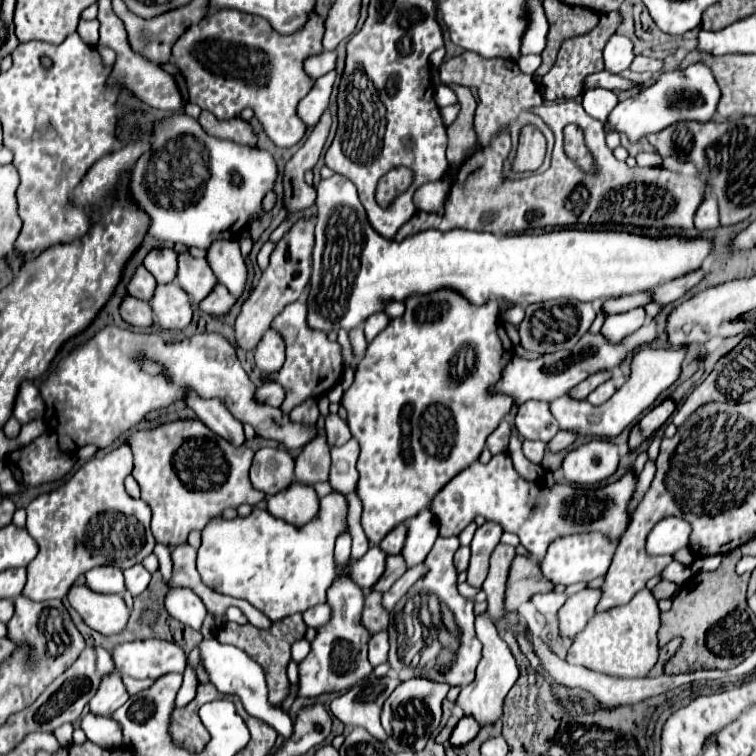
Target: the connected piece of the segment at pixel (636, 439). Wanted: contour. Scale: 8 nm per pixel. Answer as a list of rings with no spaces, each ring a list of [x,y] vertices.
[[[666,398],[666,400],[662,400],[658,406],[654,406],[648,414],[644,414],[644,416],[640,418],[640,422],[632,428],[632,432],[630,432],[630,444],[628,444],[628,446],[634,450],[634,448],[638,448],[644,440],[648,440],[648,436],[652,436],[652,434],[672,416],[672,412],[676,410],[676,406],[678,406],[676,400]]]

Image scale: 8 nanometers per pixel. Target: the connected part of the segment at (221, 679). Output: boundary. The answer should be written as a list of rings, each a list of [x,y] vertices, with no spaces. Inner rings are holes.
[[[216,638],[210,640],[202,640],[200,644],[200,652],[202,652],[202,662],[210,674],[212,684],[222,692],[222,694],[236,694],[242,698],[242,702],[246,704],[246,712],[262,722],[266,722],[268,726],[272,726],[278,734],[282,736],[290,736],[290,724],[292,718],[286,712],[284,706],[274,706],[268,702],[268,686],[266,686],[266,676],[262,666],[252,660],[246,652],[242,652],[236,646],[230,644],[220,644]]]

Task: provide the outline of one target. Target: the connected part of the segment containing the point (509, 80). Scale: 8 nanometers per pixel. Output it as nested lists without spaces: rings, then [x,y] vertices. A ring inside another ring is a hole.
[[[462,52],[460,56],[454,56],[450,60],[444,60],[442,66],[439,67],[440,83],[448,86],[448,84],[464,84],[464,86],[474,86],[478,88],[478,108],[476,108],[476,120],[474,120],[474,130],[478,136],[478,142],[488,142],[494,134],[500,134],[506,126],[510,126],[510,134],[512,134],[512,146],[515,146],[515,152],[511,149],[509,158],[504,163],[503,176],[519,179],[526,176],[525,173],[513,173],[511,169],[512,162],[516,156],[516,148],[520,136],[520,130],[526,124],[534,124],[548,140],[548,150],[546,150],[546,158],[536,170],[536,174],[546,171],[551,162],[551,154],[554,146],[554,134],[548,130],[548,126],[534,114],[530,114],[532,106],[538,106],[542,96],[538,90],[538,84],[532,76],[520,72],[520,68],[516,66],[514,60],[506,60],[506,58],[482,58],[474,52]]]

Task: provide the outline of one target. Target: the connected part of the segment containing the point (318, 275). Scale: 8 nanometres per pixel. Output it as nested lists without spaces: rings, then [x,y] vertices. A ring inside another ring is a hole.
[[[334,174],[326,180],[322,180],[318,186],[318,200],[316,200],[316,208],[318,208],[318,222],[316,222],[316,244],[314,244],[314,266],[312,266],[312,278],[308,284],[308,326],[312,330],[322,330],[322,332],[330,332],[330,330],[352,330],[360,324],[364,324],[364,320],[376,312],[384,312],[386,304],[392,300],[404,302],[406,298],[414,296],[414,294],[432,294],[436,290],[442,288],[450,288],[454,292],[458,292],[462,298],[466,298],[470,304],[484,304],[492,298],[500,300],[500,302],[510,302],[510,304],[518,304],[518,306],[528,306],[534,302],[544,302],[544,300],[556,300],[556,298],[576,298],[580,302],[594,302],[594,300],[606,300],[606,298],[618,298],[618,296],[626,296],[626,294],[636,294],[636,292],[646,292],[652,290],[664,282],[676,280],[680,276],[686,276],[694,270],[698,270],[702,266],[702,262],[710,256],[712,248],[714,248],[714,240],[708,238],[684,238],[684,236],[662,236],[662,238],[652,238],[652,236],[644,236],[644,234],[634,234],[634,232],[626,232],[626,230],[576,230],[576,228],[566,228],[566,230],[552,230],[552,232],[542,232],[542,234],[516,234],[516,236],[496,236],[490,232],[472,232],[472,230],[450,230],[450,232],[440,232],[440,230],[422,230],[420,234],[410,234],[406,236],[402,242],[394,242],[394,240],[386,240],[384,236],[380,236],[368,222],[364,206],[360,204],[356,186],[340,176]]]

